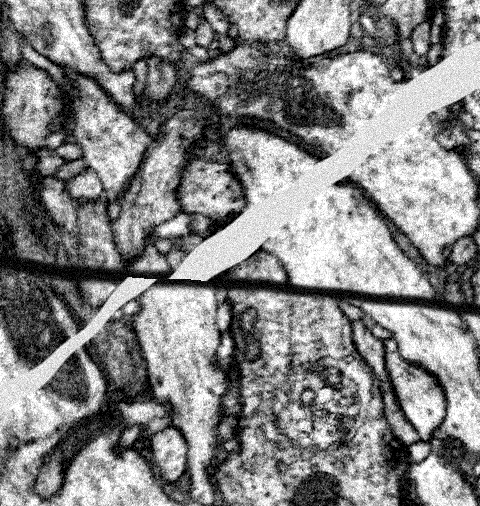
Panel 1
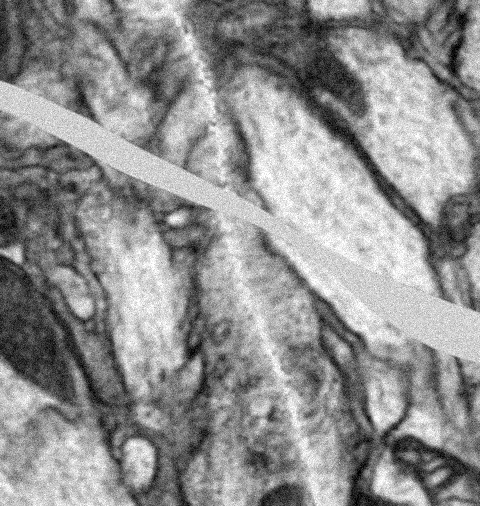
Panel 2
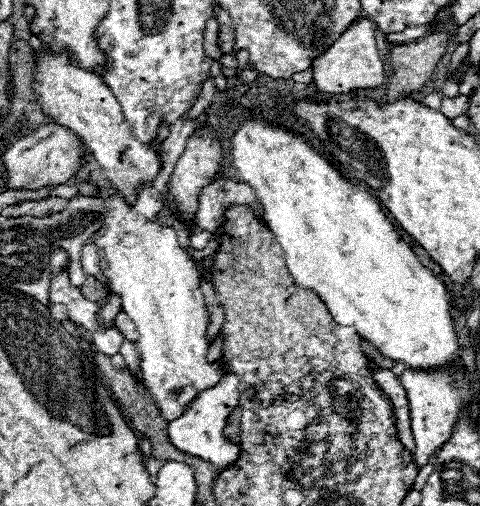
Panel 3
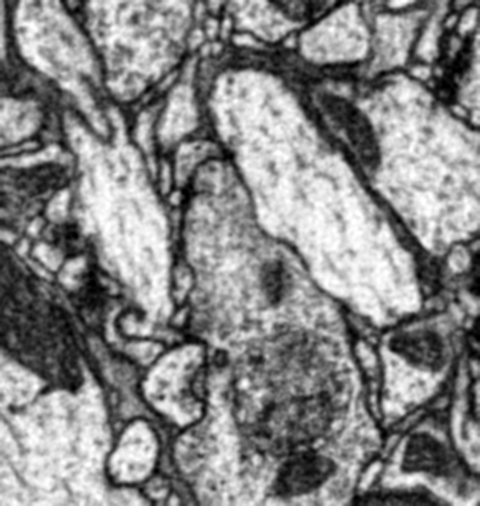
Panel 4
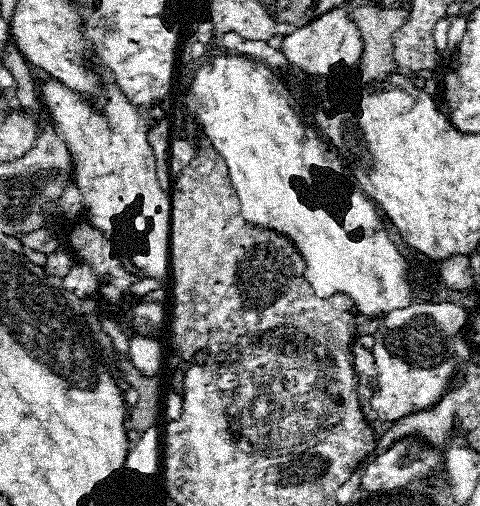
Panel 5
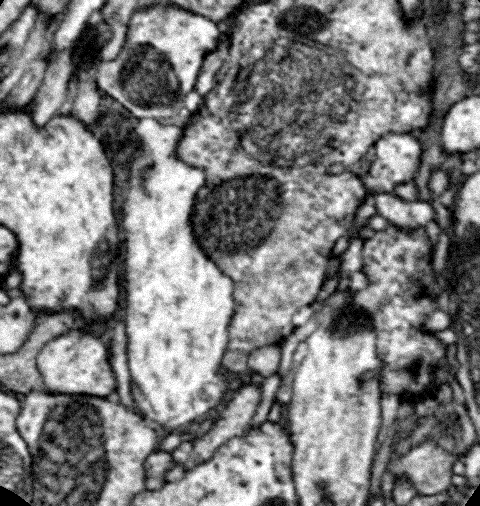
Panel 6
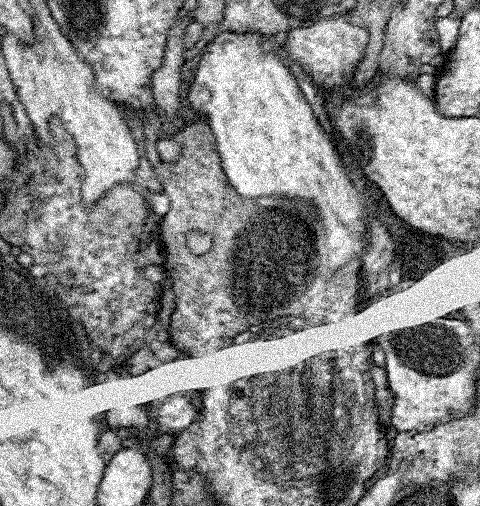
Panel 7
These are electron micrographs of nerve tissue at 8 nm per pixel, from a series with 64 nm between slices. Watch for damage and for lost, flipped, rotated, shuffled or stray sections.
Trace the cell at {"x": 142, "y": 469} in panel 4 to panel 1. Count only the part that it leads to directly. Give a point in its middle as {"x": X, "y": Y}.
{"x": 171, "y": 450}

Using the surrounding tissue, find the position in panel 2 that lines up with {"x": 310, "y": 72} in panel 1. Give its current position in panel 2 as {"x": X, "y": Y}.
{"x": 326, "y": 30}

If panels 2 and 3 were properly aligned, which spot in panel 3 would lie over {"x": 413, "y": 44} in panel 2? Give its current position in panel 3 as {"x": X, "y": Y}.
{"x": 427, "y": 95}

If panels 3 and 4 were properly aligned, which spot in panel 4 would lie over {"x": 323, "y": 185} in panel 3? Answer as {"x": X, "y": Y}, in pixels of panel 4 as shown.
{"x": 303, "y": 149}

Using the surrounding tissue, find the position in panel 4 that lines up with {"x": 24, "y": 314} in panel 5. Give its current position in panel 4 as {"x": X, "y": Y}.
{"x": 11, "y": 312}

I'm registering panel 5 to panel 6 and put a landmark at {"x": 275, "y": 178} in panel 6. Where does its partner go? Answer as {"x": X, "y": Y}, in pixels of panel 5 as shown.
{"x": 251, "y": 318}

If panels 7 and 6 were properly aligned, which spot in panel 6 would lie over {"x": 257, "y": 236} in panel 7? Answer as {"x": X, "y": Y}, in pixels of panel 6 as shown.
{"x": 238, "y": 244}

